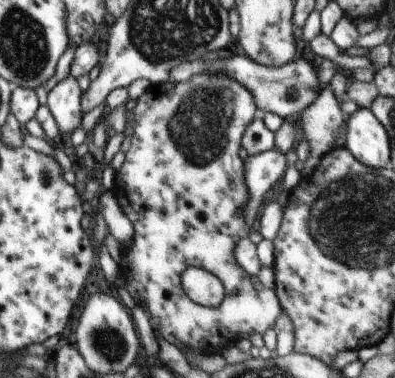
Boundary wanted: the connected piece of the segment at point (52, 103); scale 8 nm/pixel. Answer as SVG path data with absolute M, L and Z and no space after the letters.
M69 74L47 94L47 107L53 113L61 134L72 134L80 126L83 93L77 78Z

